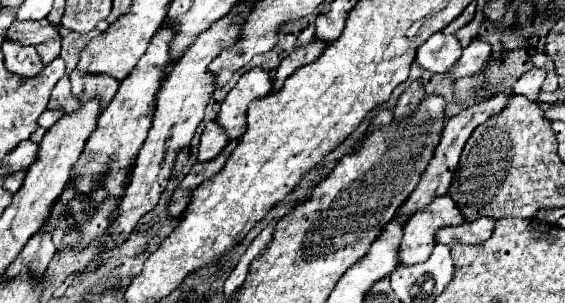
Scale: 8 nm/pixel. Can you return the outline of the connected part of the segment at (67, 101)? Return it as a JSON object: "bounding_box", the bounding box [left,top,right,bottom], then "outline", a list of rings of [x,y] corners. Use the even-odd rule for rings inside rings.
{"bounding_box":[49,77,81,113],"outline":[[[67,77],[59,79],[57,85],[51,91],[51,99],[49,99],[49,107],[51,109],[63,109],[65,113],[71,113],[75,109],[81,107],[81,101],[71,93],[71,83]]]}

